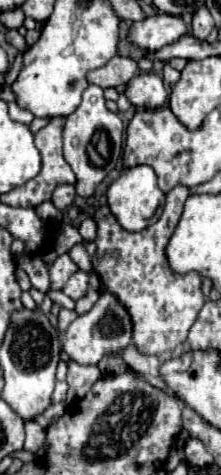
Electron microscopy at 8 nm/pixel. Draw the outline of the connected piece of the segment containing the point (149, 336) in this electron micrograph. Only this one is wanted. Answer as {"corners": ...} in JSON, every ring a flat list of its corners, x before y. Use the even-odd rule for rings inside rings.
{"corners":[[175,186,171,192,167,192,167,204,161,218,155,222,155,226,147,226,141,232,121,230,109,206,101,206,93,216,97,224,97,252,91,260,93,270,99,274,105,290,119,298,121,306,129,312,133,322,133,344,145,354,161,354,183,344,189,328,195,324,199,310,205,304,201,274,195,270,177,274,169,268,165,256,167,242,179,224,187,196,187,186]]}

